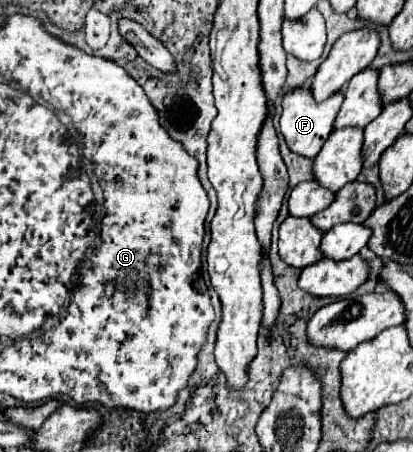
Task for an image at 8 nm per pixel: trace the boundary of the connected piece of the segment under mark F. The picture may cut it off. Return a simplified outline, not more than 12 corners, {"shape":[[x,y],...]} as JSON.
{"shape":[[343,94],[315,102],[283,96],[281,134],[291,152],[315,158],[333,130]]}

